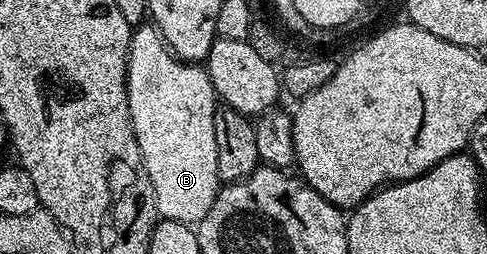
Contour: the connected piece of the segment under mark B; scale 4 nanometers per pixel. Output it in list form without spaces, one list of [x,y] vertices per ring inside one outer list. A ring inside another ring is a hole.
[[[142,25],[129,40],[127,77],[129,112],[155,193],[158,216],[196,225],[215,205],[219,190],[213,120],[219,96],[211,85],[208,70],[177,58],[156,27]]]

